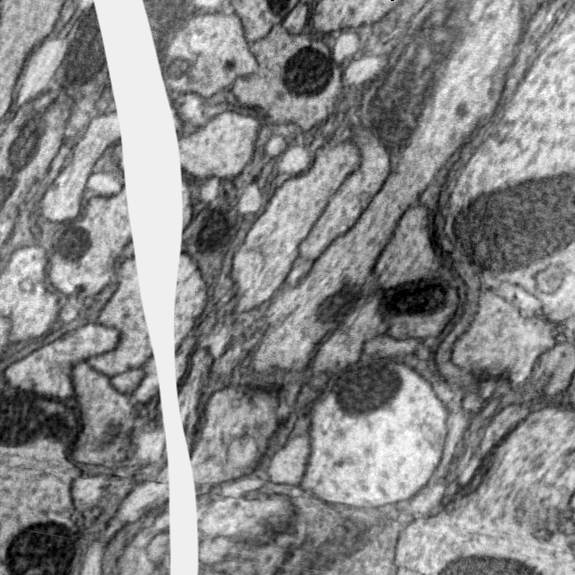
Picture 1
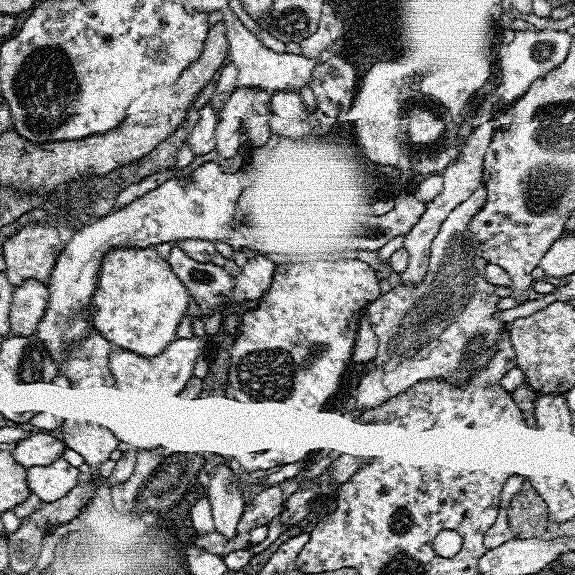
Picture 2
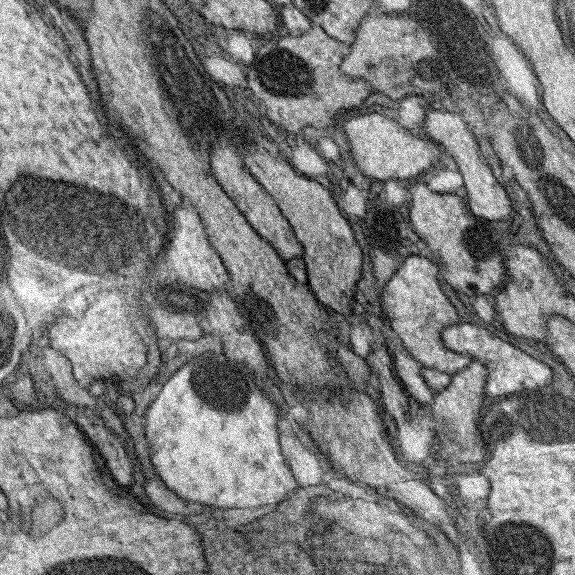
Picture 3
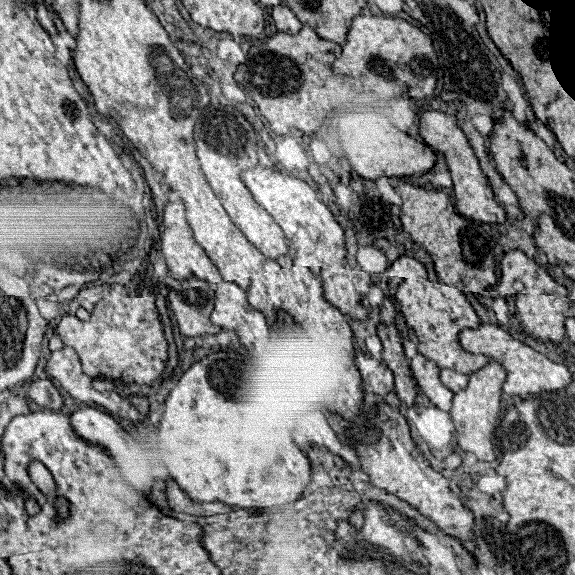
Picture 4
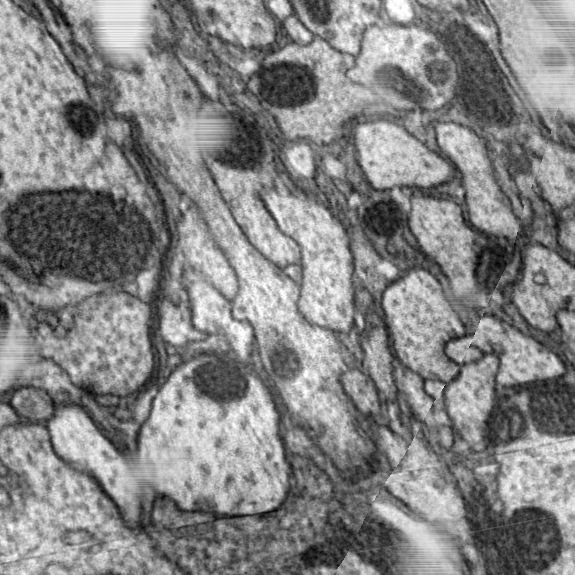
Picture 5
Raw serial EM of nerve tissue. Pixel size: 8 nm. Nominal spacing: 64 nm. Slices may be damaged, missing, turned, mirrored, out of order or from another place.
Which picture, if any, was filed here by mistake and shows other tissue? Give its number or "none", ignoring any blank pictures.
2

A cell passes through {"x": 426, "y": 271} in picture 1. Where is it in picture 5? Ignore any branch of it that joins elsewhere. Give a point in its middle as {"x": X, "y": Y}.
{"x": 201, "y": 252}

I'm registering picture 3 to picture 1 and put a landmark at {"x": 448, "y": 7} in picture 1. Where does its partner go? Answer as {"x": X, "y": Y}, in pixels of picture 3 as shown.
{"x": 148, "y": 9}

